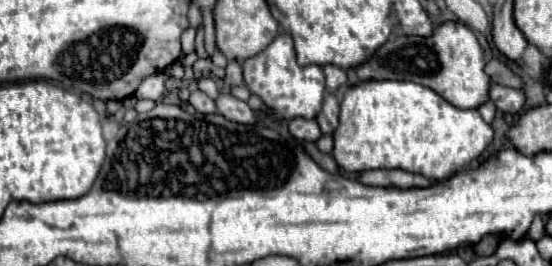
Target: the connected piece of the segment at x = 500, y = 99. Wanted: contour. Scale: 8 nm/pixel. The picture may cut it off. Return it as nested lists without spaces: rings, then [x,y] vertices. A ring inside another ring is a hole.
[[[491,84],[489,86],[489,100],[495,104],[497,110],[509,112],[509,114],[517,114],[523,108],[523,92],[515,90],[515,88],[507,88],[507,86],[499,86],[499,84]]]

